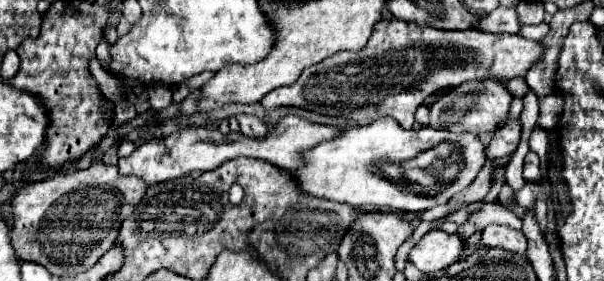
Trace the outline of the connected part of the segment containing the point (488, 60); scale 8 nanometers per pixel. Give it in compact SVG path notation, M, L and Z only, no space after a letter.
M385 17L375 25L375 33L371 41L359 53L335 53L323 59L319 65L307 67L295 85L287 85L281 89L273 89L263 97L265 107L279 107L279 105L293 105L305 107L309 111L317 111L331 117L347 117L351 111L363 105L375 105L379 117L393 117L401 123L401 127L411 129L415 123L417 107L435 91L445 87L457 87L465 81L497 77L497 79L511 79L517 75L527 75L527 71L543 61L545 49L539 41L525 39L521 35L511 33L479 33L477 29L471 31L441 31L433 27L417 27L415 23L407 23L395 17Z

